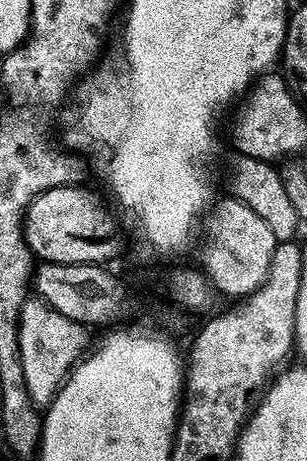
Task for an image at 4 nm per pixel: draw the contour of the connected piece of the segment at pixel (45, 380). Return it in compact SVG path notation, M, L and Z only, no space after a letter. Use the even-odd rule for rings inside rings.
M29 297L20 309L19 349L25 386L38 407L48 406L70 370L86 352L86 326L50 309L40 298ZM85 349L85 350L84 350Z

